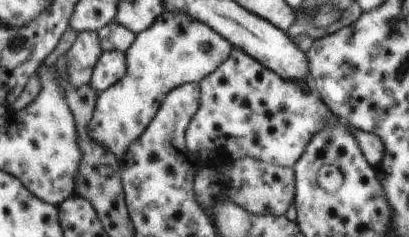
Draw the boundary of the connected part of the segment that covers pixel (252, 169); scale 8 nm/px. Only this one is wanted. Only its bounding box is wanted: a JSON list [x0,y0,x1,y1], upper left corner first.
[193,158,295,216]

